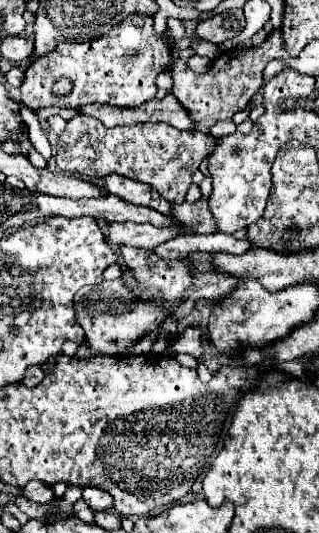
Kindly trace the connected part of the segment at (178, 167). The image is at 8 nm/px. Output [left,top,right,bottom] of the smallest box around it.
[56,114,216,204]

